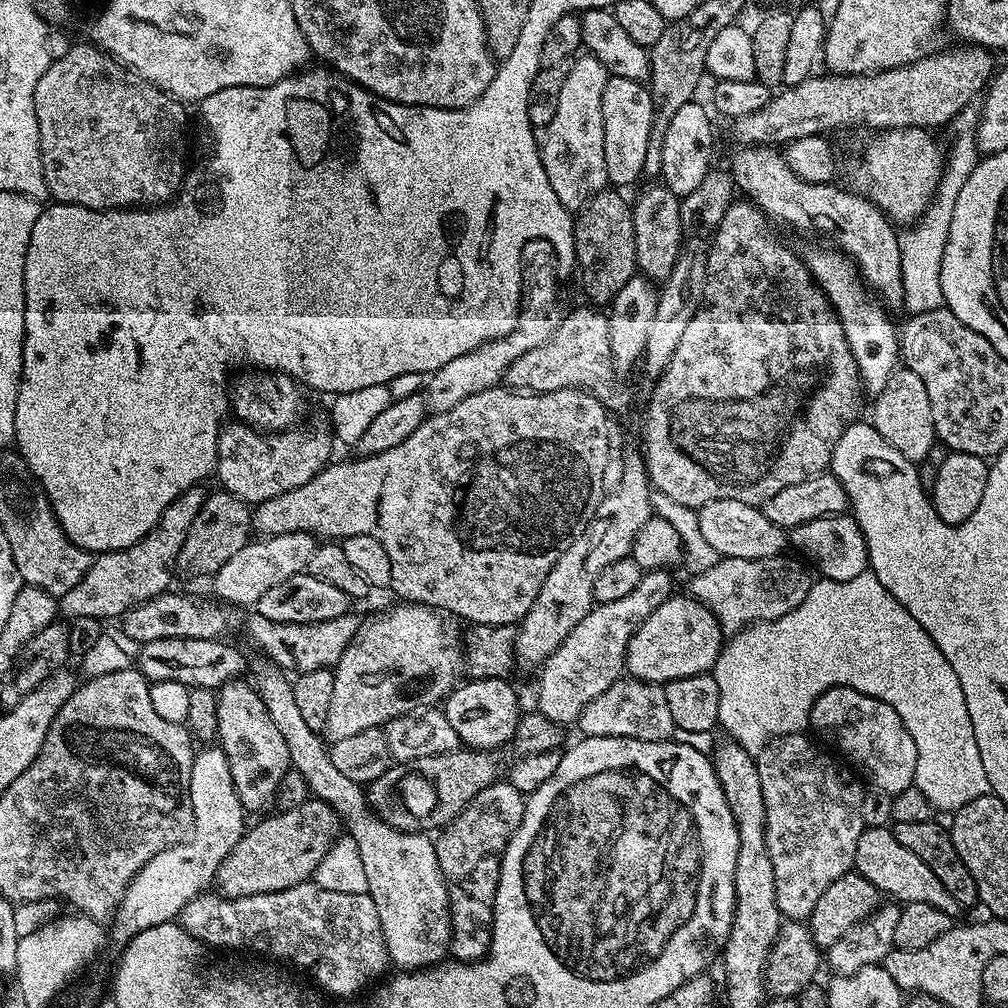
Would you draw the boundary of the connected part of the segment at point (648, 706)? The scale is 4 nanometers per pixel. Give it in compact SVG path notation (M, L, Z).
M621 678L594 700L586 710L582 710L578 721L579 735L594 738L634 738L635 740L666 740L673 735L676 723L670 718L670 706L666 703L666 694L658 684L647 684L645 680Z

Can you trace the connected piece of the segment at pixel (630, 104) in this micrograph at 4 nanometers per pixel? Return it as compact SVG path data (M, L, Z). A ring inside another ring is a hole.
M609 75L606 90L602 90L602 150L606 158L609 185L632 184L644 176L646 146L650 143L650 126L655 109L656 107L652 105L651 91L641 81Z

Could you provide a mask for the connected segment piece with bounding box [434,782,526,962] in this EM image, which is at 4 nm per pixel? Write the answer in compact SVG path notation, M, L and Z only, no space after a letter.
M510 782L491 784L468 803L462 814L455 816L445 828L439 829L438 835L435 837L438 866L442 870L442 878L446 882L448 909L452 919L450 952L457 961L475 962L483 960L488 955L488 948L492 944L494 898L498 890L500 863L514 830L518 830L518 826L522 822L525 799L525 793L519 792Z

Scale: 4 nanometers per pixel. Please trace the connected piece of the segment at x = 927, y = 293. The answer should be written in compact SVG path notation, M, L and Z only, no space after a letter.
M970 108L959 111L948 125L952 142L948 144L946 163L940 184L936 188L934 198L928 204L928 210L911 225L910 230L899 233L900 253L902 254L902 282L904 283L903 307L911 314L934 310L944 304L942 294L942 254L946 250L946 238L950 230L950 218L954 218L954 202L958 202L958 194L962 186L966 186L966 178L974 174L977 164L982 159L980 147L977 146L977 126L979 117Z

